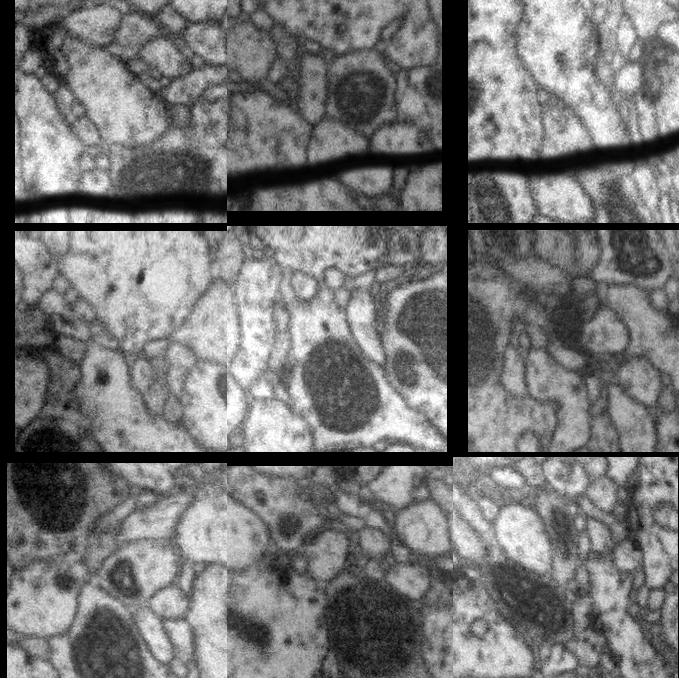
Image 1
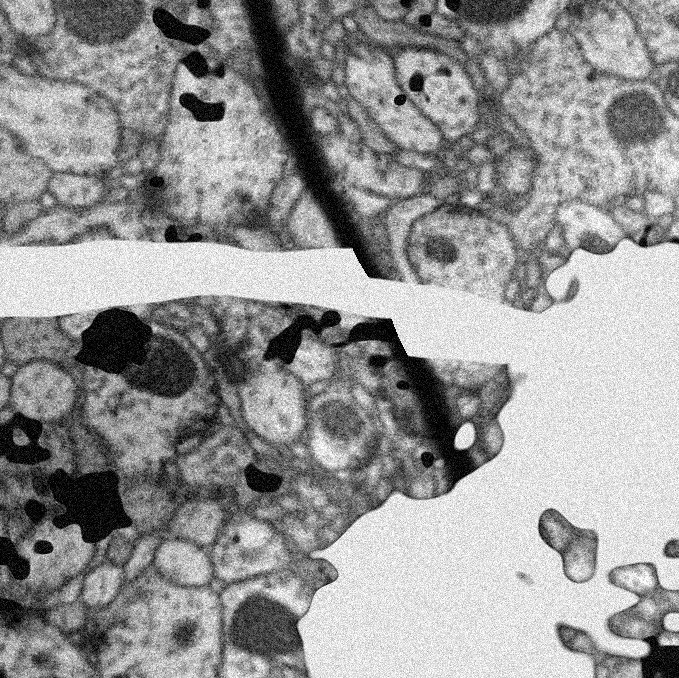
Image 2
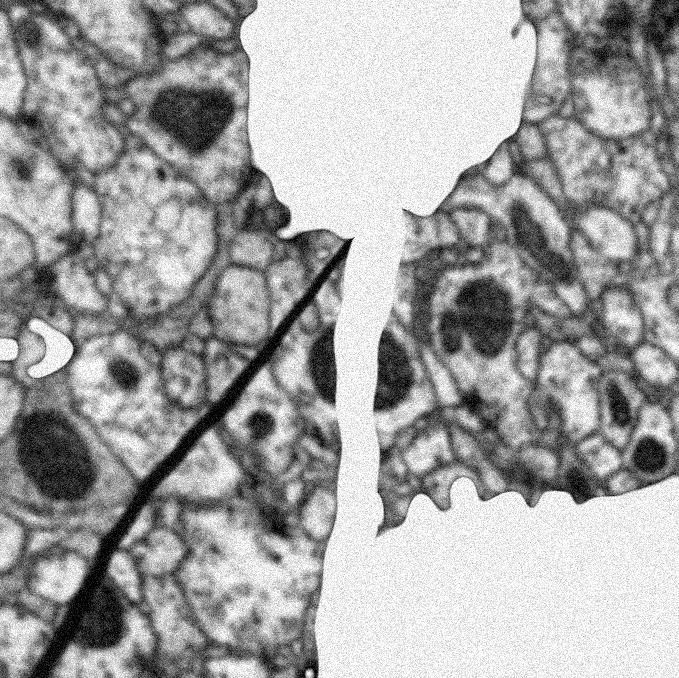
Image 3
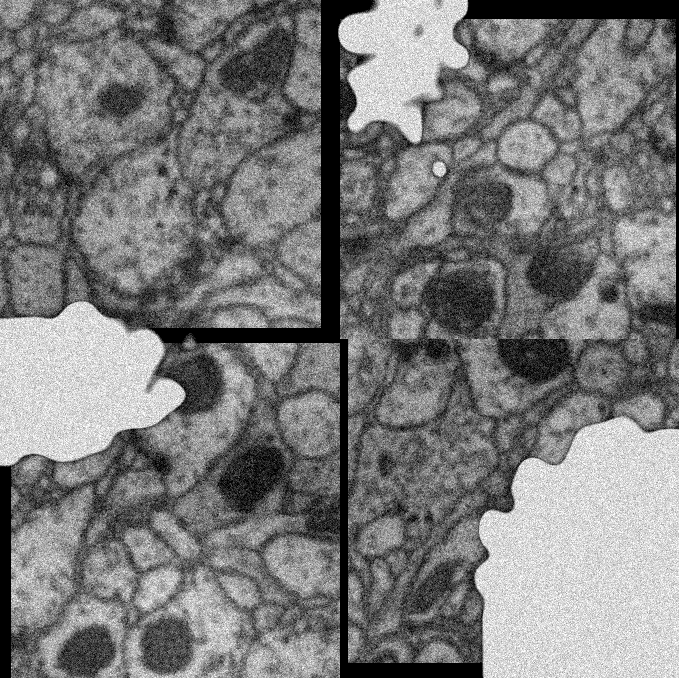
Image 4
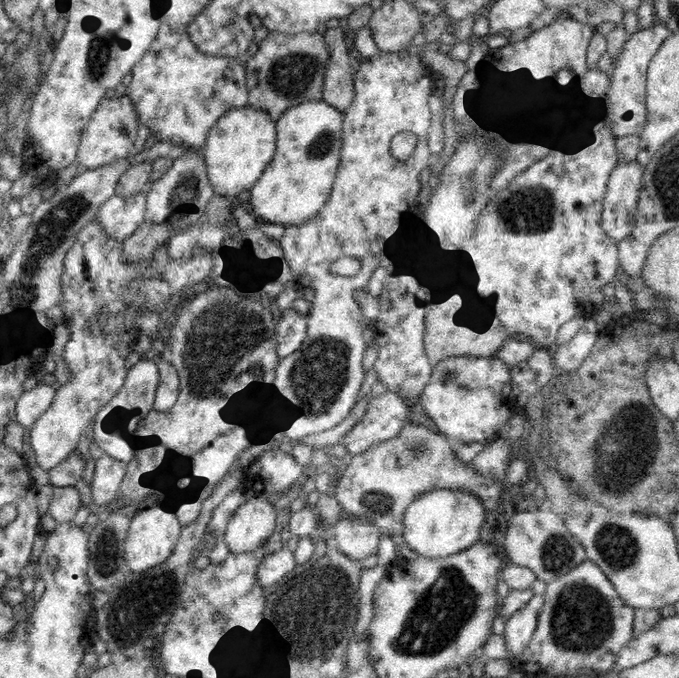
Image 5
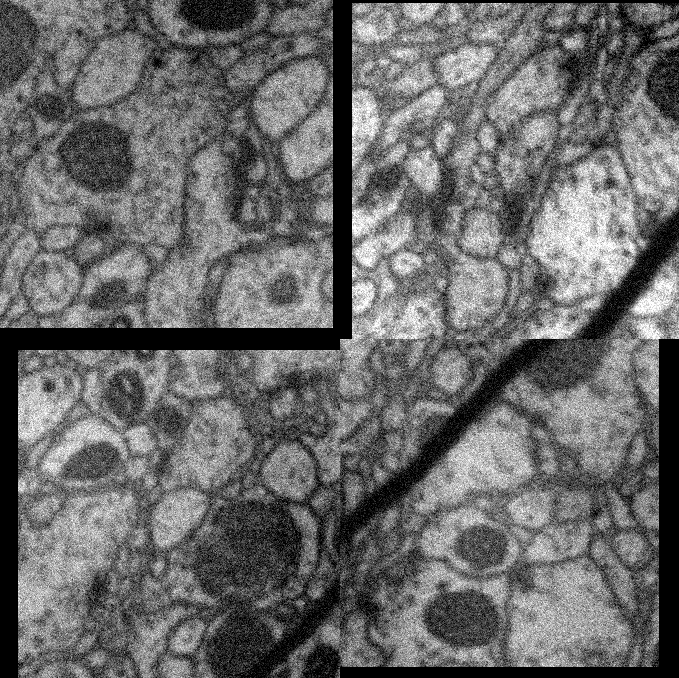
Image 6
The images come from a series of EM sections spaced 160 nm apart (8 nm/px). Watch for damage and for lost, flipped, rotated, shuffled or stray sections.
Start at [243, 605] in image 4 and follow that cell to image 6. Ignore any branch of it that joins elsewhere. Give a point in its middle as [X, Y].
[631, 549]

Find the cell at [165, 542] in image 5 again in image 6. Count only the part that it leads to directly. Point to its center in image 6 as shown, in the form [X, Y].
[178, 513]

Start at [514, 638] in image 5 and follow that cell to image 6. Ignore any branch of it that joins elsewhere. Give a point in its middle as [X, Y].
[559, 541]

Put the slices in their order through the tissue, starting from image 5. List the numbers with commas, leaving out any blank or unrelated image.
5, 1, 3, 4, 2, 6

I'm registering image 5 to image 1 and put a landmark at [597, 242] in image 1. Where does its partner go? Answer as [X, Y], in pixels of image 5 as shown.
[77, 265]

